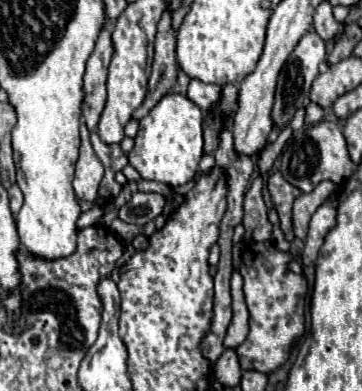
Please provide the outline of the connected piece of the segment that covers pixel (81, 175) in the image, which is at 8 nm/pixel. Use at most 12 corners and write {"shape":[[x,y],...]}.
{"shape":[[80,125],[82,147],[72,185],[78,199],[94,201],[104,167]]}

